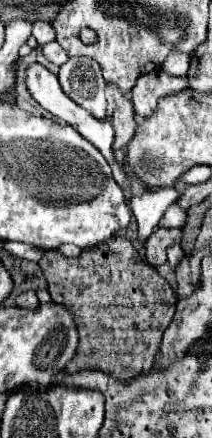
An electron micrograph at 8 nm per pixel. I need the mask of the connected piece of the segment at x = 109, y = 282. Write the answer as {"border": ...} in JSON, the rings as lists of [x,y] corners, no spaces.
{"border":[[[112,238],[108,246],[82,250],[78,258],[66,258],[58,250],[48,250],[38,264],[46,276],[52,300],[72,312],[80,334],[76,356],[64,368],[68,374],[100,370],[130,382],[152,370],[160,338],[172,322],[178,296],[156,268],[138,258],[132,242]]]}

